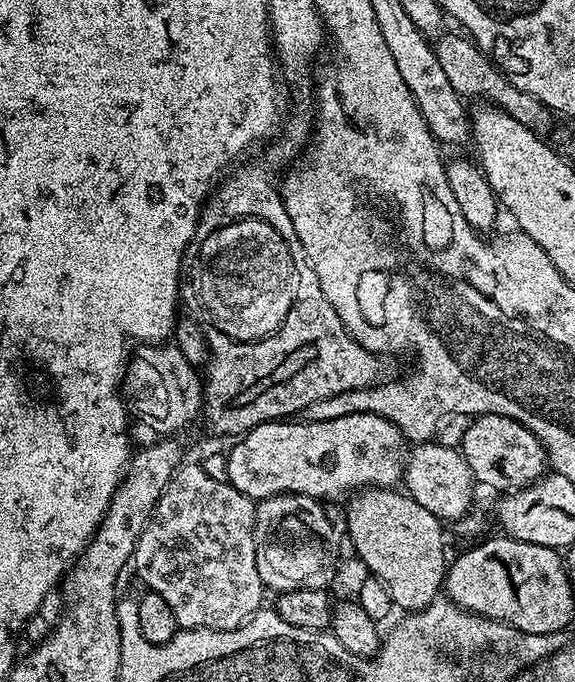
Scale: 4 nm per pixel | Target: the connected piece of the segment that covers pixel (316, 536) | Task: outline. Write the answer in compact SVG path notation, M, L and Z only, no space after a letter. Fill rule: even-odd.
M293 492L268 496L256 504L256 565L265 589L279 594L329 587L338 565L338 535L324 508L321 501Z

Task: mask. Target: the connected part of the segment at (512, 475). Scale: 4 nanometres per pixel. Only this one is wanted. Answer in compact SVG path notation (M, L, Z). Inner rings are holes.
M485 412L484 415L475 417L468 425L459 451L479 483L481 480L492 488L500 488L499 490L515 490L531 484L546 472L546 453L539 438L514 418L506 418L502 414Z

